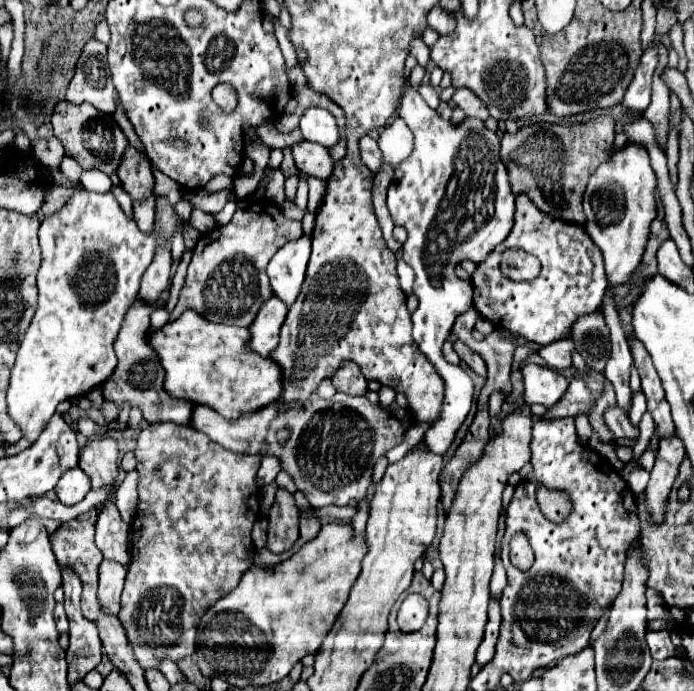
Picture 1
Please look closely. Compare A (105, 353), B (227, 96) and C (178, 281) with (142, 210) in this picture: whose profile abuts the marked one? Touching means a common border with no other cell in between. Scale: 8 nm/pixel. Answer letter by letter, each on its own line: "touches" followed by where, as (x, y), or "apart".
A: touches (153, 224)
B: apart
C: apart

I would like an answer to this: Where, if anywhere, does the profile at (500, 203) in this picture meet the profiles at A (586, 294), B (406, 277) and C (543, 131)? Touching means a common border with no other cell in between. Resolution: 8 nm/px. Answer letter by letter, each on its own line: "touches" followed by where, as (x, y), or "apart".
A: touches (508, 233)
B: touches (412, 270)
C: touches (505, 169)

